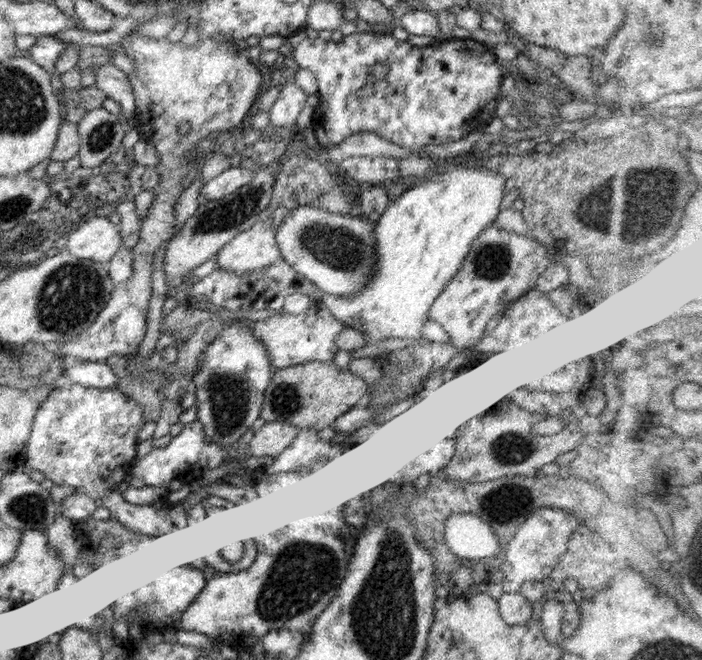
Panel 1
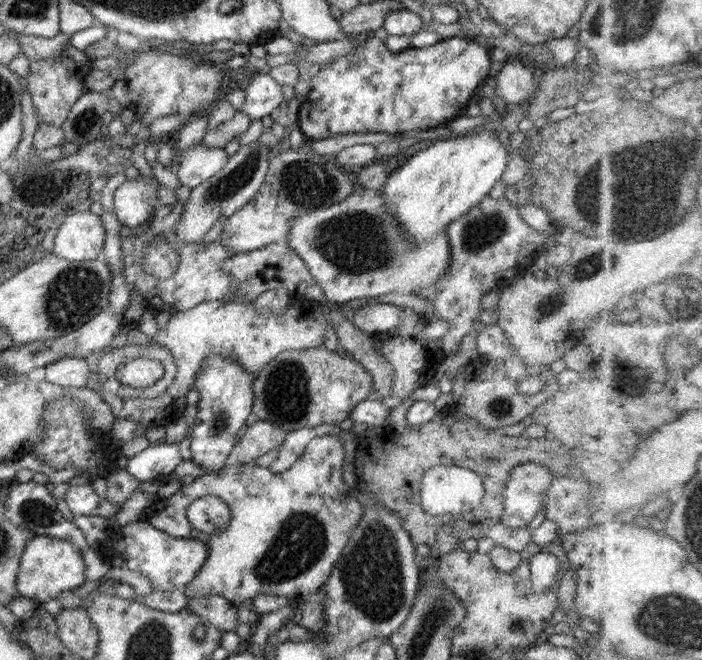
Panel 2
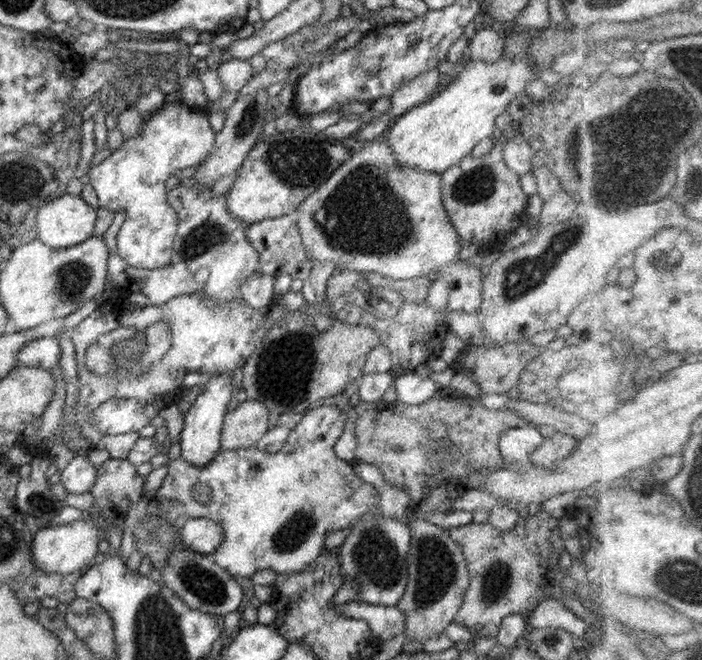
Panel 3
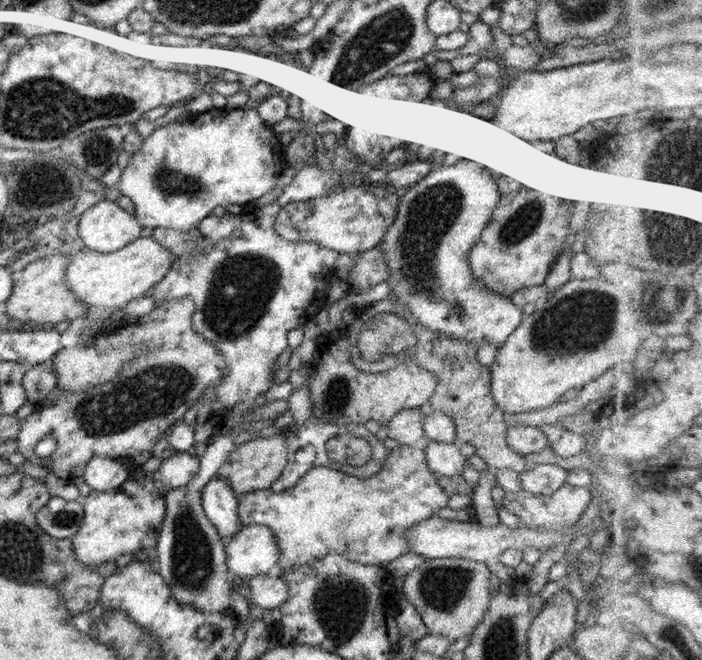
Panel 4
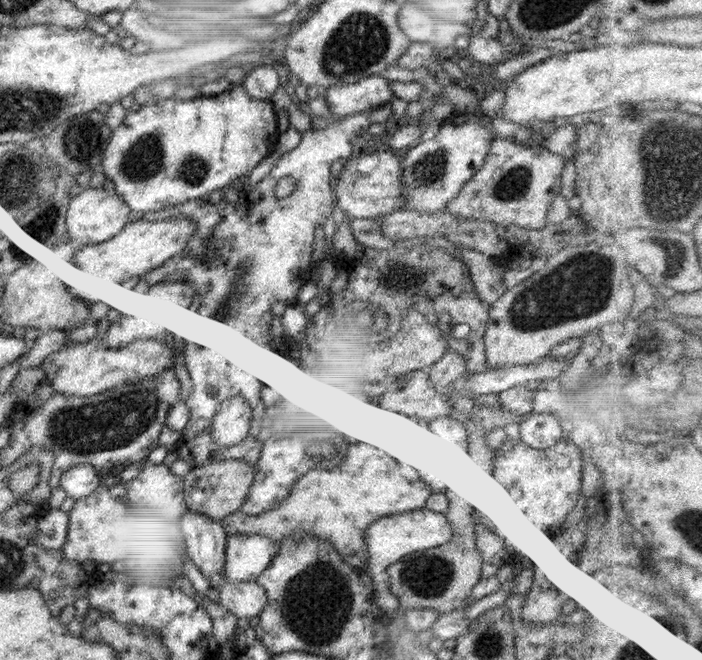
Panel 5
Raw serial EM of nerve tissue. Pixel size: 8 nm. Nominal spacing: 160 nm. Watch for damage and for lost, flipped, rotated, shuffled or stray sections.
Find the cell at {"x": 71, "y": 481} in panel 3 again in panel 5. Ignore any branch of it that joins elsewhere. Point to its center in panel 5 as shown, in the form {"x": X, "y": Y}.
{"x": 80, "y": 482}

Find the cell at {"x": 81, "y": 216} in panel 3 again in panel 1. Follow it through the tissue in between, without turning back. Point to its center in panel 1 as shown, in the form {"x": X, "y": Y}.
{"x": 98, "y": 240}

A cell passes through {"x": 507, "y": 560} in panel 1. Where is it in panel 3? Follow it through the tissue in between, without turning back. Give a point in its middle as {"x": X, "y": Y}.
{"x": 516, "y": 444}

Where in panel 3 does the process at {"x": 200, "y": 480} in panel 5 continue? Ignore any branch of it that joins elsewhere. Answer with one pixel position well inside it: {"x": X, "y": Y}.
{"x": 245, "y": 426}

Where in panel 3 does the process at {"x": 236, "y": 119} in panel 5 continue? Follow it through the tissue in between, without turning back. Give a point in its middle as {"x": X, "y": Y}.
{"x": 133, "y": 179}

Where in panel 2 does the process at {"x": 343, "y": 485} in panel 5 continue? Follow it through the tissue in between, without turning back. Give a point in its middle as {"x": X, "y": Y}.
{"x": 286, "y": 531}

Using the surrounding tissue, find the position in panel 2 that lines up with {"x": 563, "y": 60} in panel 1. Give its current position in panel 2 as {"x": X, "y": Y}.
{"x": 542, "y": 43}

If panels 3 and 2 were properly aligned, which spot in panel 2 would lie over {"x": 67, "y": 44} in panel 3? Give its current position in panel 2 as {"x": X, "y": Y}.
{"x": 92, "y": 56}

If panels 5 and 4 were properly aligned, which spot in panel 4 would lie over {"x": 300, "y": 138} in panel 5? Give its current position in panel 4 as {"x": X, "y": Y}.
{"x": 309, "y": 169}

